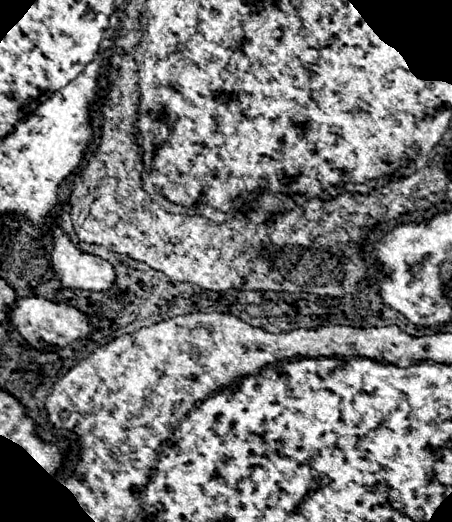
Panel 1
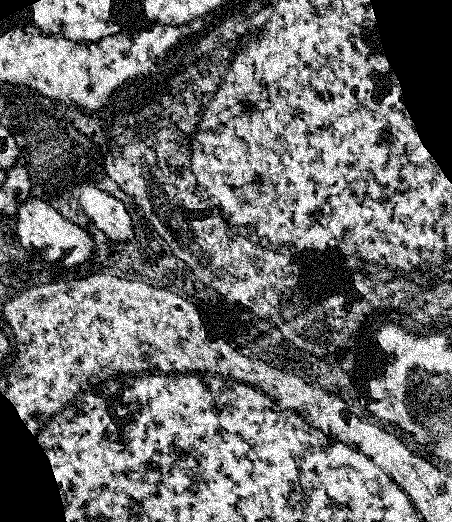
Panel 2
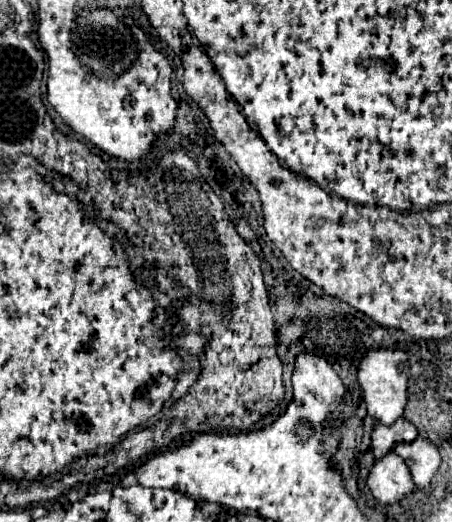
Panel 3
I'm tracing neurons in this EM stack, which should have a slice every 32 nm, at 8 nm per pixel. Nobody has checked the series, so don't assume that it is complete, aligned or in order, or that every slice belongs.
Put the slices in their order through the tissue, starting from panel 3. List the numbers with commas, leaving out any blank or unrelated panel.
3, 1, 2

